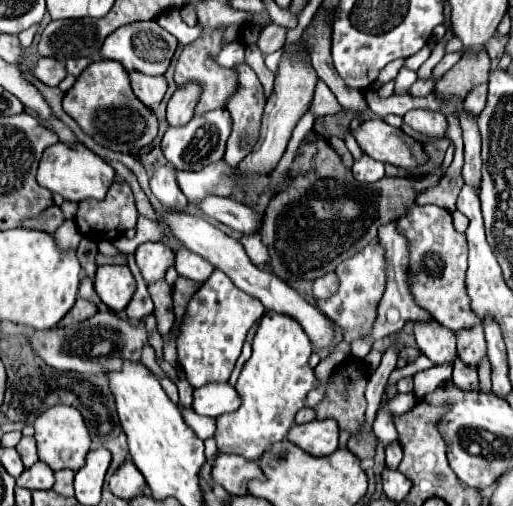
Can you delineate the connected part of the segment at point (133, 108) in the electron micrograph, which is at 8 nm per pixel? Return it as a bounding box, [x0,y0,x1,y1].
[64,60,158,154]

